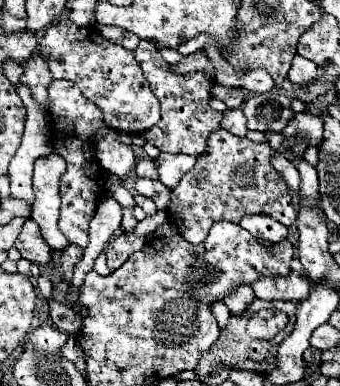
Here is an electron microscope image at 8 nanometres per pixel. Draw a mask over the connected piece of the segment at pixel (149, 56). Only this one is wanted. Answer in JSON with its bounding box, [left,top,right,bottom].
[134,42,224,156]

